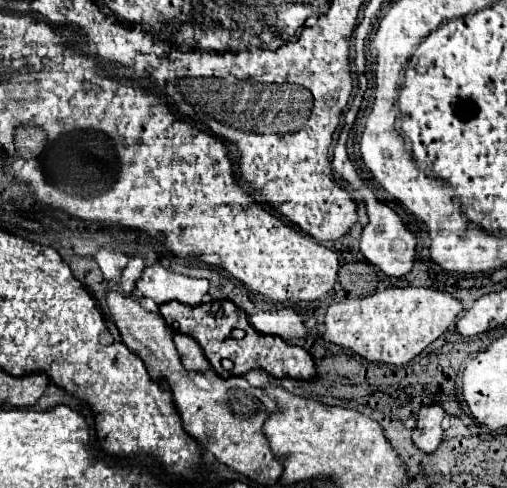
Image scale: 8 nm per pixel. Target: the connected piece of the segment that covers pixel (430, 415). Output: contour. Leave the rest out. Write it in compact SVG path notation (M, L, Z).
M438 404L420 408L416 428L412 430L412 440L420 450L430 454L442 442L442 426L440 426L442 416L444 416L444 410Z

